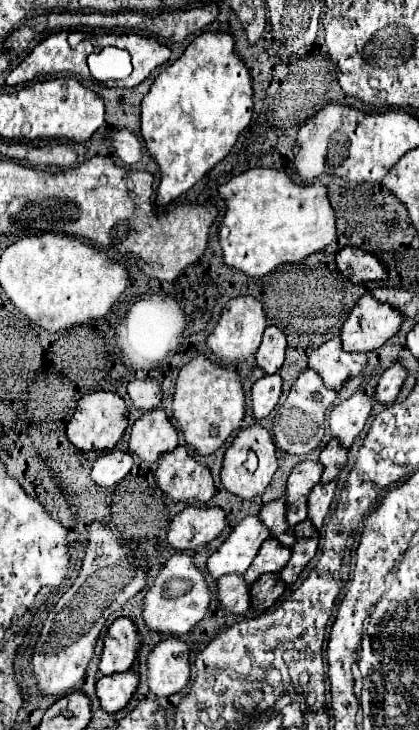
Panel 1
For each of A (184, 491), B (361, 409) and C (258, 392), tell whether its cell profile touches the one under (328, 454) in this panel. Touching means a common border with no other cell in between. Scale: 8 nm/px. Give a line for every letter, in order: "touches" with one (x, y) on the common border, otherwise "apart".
A: apart
B: touches (340, 443)
C: apart

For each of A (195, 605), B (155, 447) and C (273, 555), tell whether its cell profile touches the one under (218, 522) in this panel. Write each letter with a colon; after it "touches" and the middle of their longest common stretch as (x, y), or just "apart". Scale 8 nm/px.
A: touches (182, 550)
B: apart
C: apart

